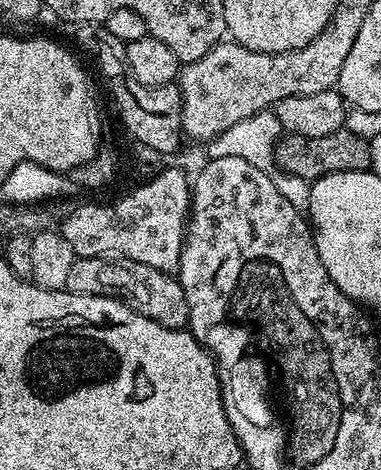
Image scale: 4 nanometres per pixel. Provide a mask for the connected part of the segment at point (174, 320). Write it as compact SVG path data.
M76 258L67 275L66 290L79 296L94 294L104 298L119 298L125 305L163 324L172 330L179 330L189 325L187 296L180 281L173 274L151 268L142 262L132 262L129 258Z

